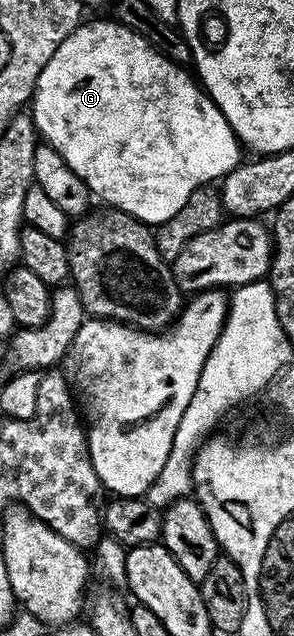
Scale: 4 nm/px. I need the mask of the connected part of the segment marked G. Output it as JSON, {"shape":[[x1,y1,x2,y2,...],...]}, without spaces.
{"shape":[[118,20,110,21,84,21,69,36,65,36,65,40,61,40,61,48,53,52,49,64,45,64,45,72,41,72,37,80,35,97,30,103,29,113,35,119,35,128,39,132,40,139,57,152,61,152,65,164,69,164,69,168,73,168,73,172,77,172,77,176,85,180,85,184,98,201,100,198,108,207,124,210,126,214,132,214,134,218,142,222,158,224,169,220,169,216,177,216,185,200,193,196,198,186,206,186,216,180,221,180,235,166,240,165,241,143,236,138,233,128,225,120,221,108,217,108,215,101,208,96,206,90,197,81,196,75,186,65,169,60,169,56,157,52,157,48,153,48,153,44,145,40,145,36,141,36,135,30,130,30,128,26,122,26]]}

